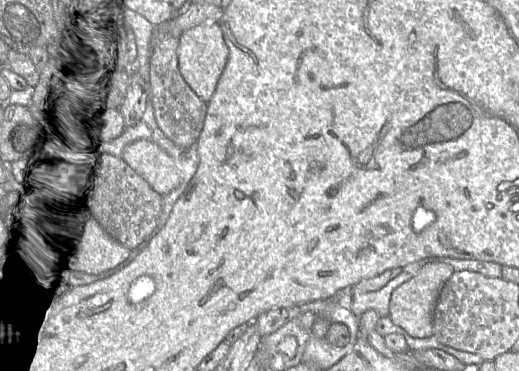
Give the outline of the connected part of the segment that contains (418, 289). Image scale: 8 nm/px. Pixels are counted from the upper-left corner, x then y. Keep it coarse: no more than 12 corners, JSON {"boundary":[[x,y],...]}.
{"boundary":[[425,265],[392,292],[388,317],[411,337],[433,336],[433,312],[454,272]]}

